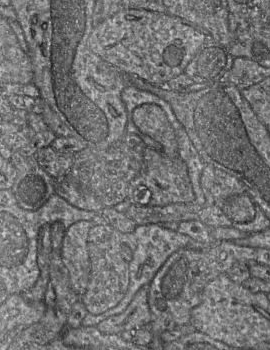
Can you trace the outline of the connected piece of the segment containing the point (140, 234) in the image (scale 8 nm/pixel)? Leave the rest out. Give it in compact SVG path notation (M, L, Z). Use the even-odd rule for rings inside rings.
M162 224L137 225L131 233L122 233L121 242L130 247L133 252L132 260L129 262L130 282L124 298L113 308L99 314L87 314L82 320L82 326L97 326L101 321L110 316L122 313L132 301L136 292L144 286L149 286L152 279L163 266L168 257L179 249L187 248L206 252L212 245L196 241L191 237L181 234L178 230L173 231Z

